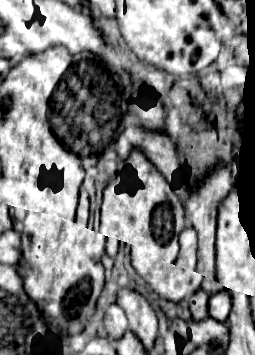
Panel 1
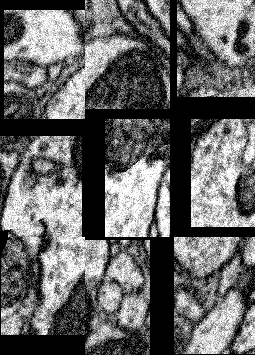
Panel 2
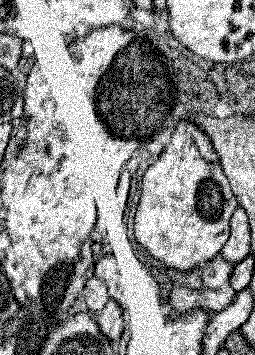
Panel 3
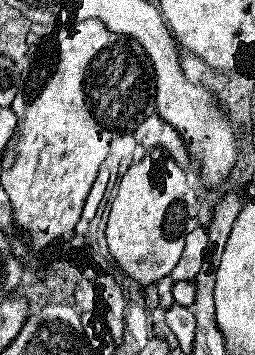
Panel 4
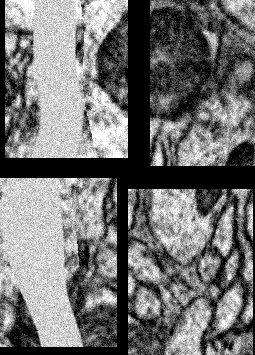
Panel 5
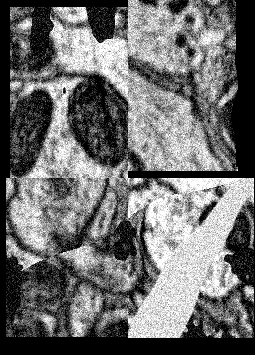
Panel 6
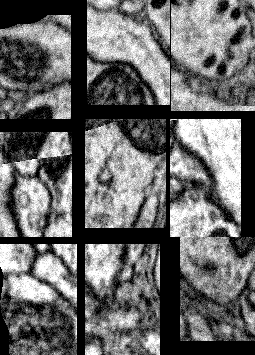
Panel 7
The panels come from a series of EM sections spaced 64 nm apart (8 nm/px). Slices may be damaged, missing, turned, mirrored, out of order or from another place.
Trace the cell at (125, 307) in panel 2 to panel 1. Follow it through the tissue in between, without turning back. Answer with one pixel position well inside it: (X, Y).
(131, 350)

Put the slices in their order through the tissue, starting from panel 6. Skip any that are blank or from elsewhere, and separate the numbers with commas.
6, 7, 4, 1, 3, 5, 2

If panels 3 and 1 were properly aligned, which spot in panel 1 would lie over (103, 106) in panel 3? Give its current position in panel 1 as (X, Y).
(53, 127)

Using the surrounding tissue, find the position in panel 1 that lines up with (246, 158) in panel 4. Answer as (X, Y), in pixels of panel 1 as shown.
(222, 159)

